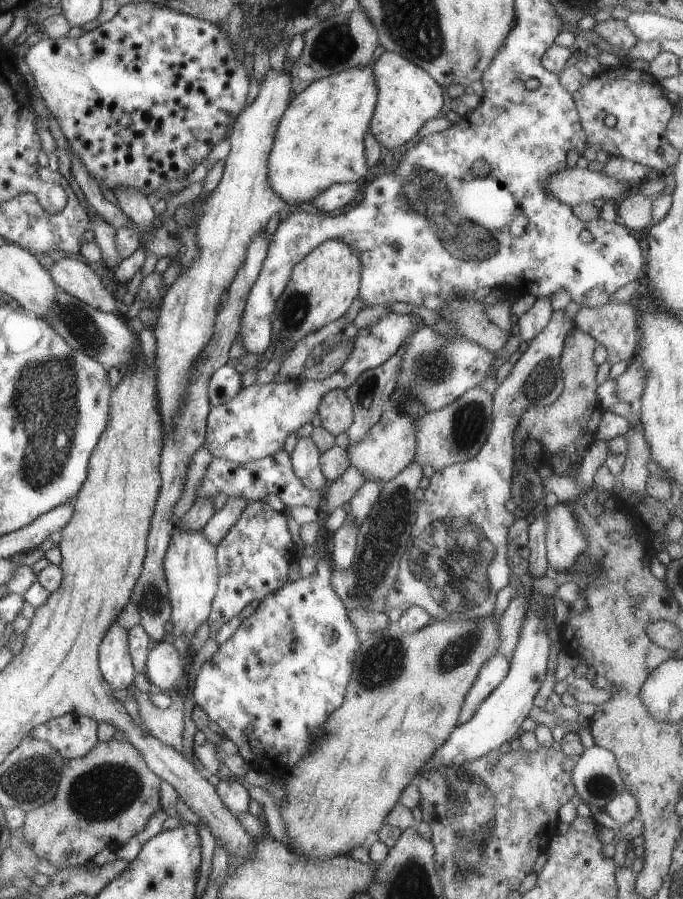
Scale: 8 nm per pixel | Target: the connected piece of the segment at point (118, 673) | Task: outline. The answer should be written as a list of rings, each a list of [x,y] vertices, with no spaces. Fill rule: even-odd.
[[[113,621],[98,644],[98,665],[102,678],[114,689],[128,689],[136,673],[130,661],[128,631]]]

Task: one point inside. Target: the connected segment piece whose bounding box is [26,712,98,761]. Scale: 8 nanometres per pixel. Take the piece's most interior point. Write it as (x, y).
(71, 735)

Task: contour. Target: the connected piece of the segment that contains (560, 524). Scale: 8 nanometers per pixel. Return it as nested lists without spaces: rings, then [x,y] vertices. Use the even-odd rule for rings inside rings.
[[[557,502],[552,508],[546,510],[546,533],[544,545],[546,548],[545,558],[549,574],[556,575],[566,572],[576,561],[576,557],[586,549],[586,538],[580,529],[574,514],[565,503]]]

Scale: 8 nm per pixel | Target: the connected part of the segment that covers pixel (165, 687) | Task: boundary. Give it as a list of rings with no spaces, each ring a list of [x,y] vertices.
[[[161,641],[148,650],[145,675],[153,690],[171,693],[183,672],[178,650],[171,643]]]

